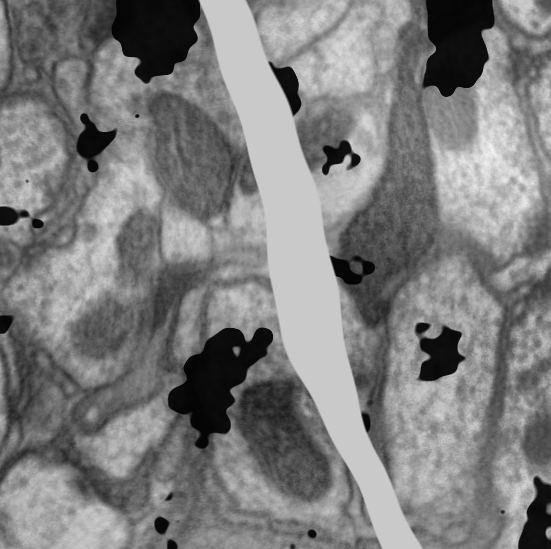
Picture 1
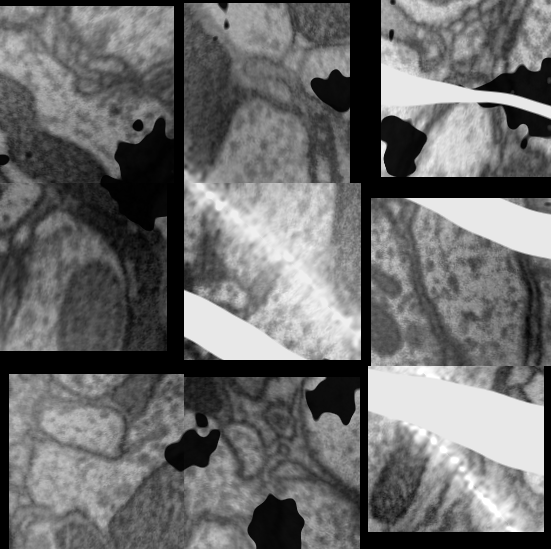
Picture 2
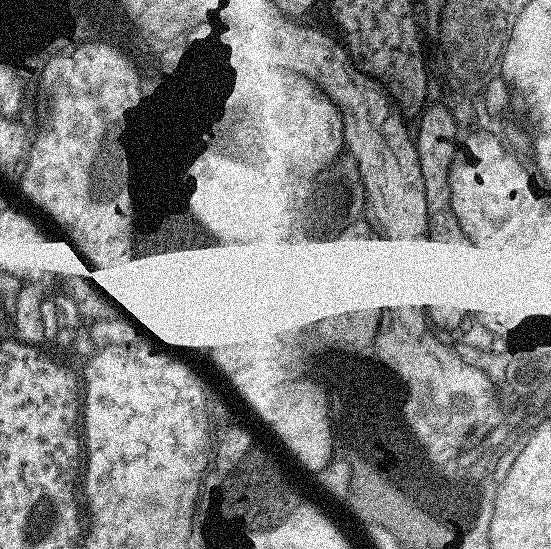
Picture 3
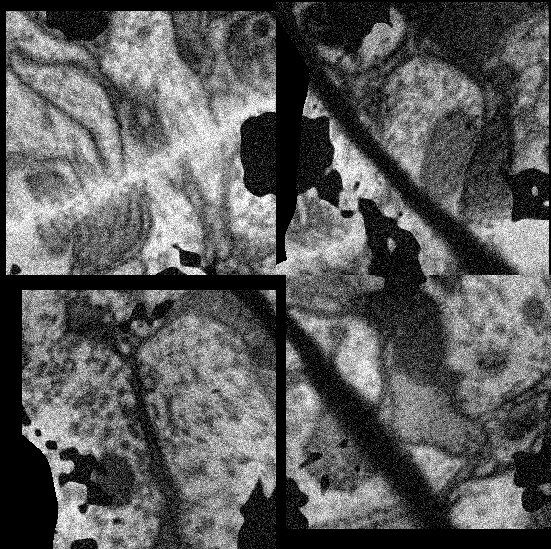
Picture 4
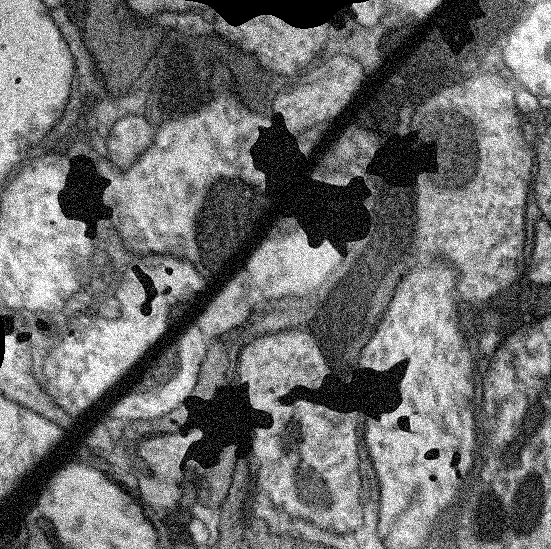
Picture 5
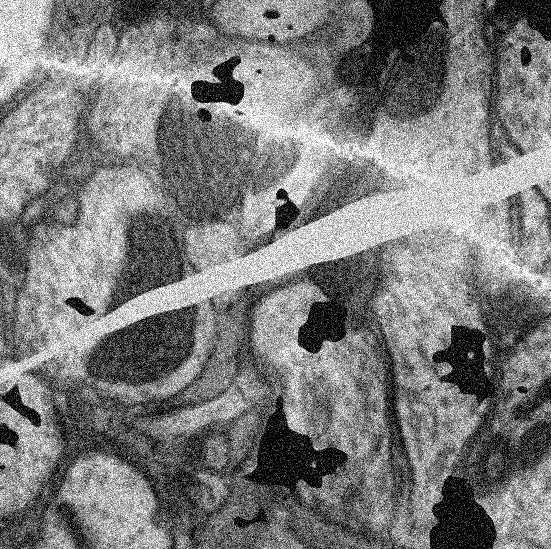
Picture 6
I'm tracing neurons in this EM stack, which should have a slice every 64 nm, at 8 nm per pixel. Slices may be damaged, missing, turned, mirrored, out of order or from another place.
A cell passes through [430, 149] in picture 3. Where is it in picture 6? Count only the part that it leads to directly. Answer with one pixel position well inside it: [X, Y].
[104, 45]

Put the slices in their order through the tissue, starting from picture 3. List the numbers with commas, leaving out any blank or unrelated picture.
3, 4, 1, 2, 5, 6

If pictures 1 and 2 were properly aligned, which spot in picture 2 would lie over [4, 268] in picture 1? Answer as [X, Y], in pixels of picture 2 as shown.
[164, 89]

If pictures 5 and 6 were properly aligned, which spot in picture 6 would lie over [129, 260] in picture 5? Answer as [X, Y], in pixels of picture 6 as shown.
[99, 162]

